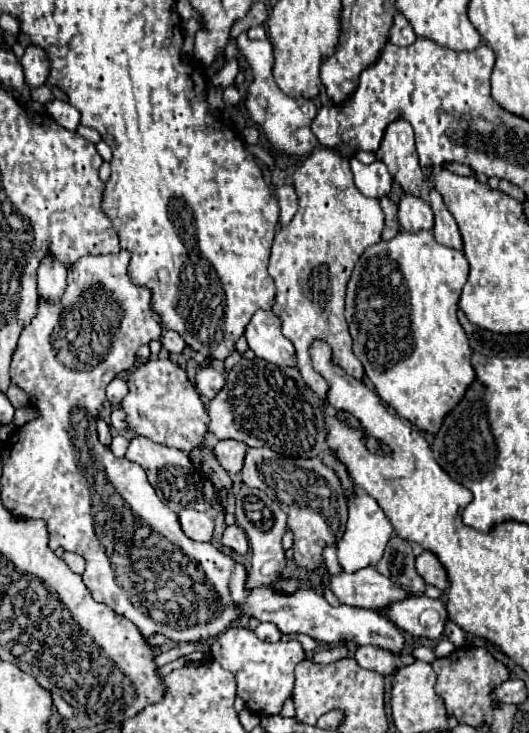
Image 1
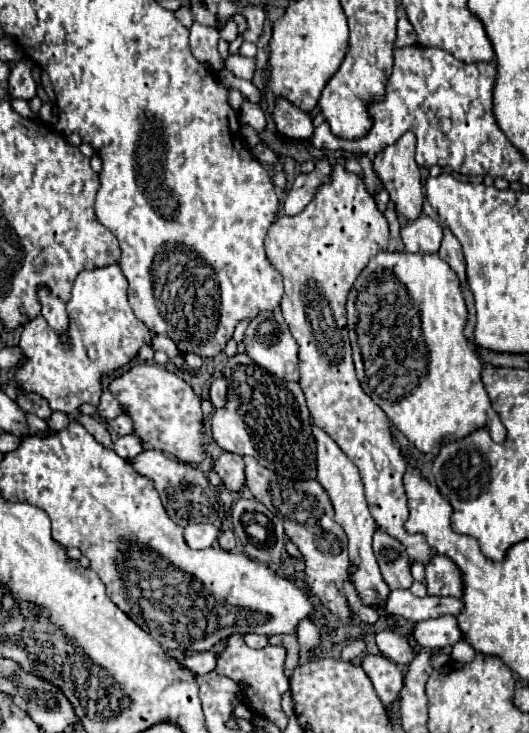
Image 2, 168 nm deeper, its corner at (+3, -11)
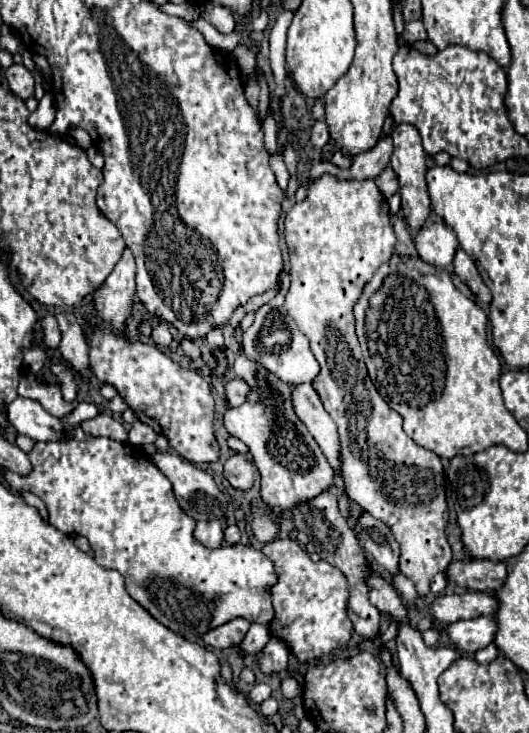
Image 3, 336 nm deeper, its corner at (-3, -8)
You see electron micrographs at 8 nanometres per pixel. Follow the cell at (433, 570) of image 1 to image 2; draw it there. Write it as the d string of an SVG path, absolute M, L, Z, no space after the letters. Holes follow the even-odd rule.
M433 554L425 566L427 592L433 596L461 596L463 582L459 568L445 556Z

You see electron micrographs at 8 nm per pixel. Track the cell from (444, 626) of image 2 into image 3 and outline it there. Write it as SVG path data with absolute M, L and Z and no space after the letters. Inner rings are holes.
M493 617L457 621L447 627L447 633L459 645L461 651L473 655L479 649L485 649L489 643L493 643L493 637L497 633L497 621Z

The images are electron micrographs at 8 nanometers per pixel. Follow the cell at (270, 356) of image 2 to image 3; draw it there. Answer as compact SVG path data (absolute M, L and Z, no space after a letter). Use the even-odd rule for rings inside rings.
M283 285L279 295L273 301L269 301L267 305L257 309L253 325L243 333L241 347L243 347L243 353L251 361L257 361L261 367L269 369L281 381L285 381L289 385L311 383L317 377L317 373L321 371L321 367L309 349L309 339L299 331L295 321L283 309L283 299L285 299L287 287L289 285Z

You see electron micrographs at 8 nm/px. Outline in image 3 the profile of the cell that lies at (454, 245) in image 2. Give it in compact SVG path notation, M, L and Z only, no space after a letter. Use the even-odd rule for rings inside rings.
M457 249L457 255L455 255L455 261L453 261L453 273L473 291L473 295L477 297L477 301L481 305L489 305L491 303L491 293L487 289L487 285L483 283L473 259L463 251L463 249Z

